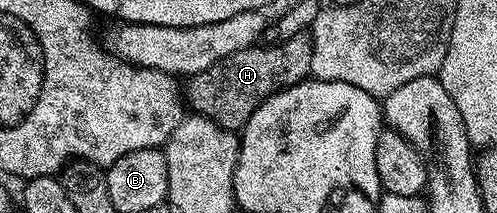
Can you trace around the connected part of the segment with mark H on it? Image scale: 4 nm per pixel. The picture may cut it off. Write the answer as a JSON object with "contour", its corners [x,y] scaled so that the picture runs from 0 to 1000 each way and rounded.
{"contour":[[[624,160],[592,164],[567,188],[561,221],[529,221],[515,211],[501,230],[485,230],[477,249],[461,249],[437,305],[421,305],[404,343],[382,357],[372,390],[372,484],[390,535],[410,540],[427,559],[459,615],[479,620],[507,531],[531,484],[541,451],[571,408],[588,408],[606,390],[626,352]]]}

